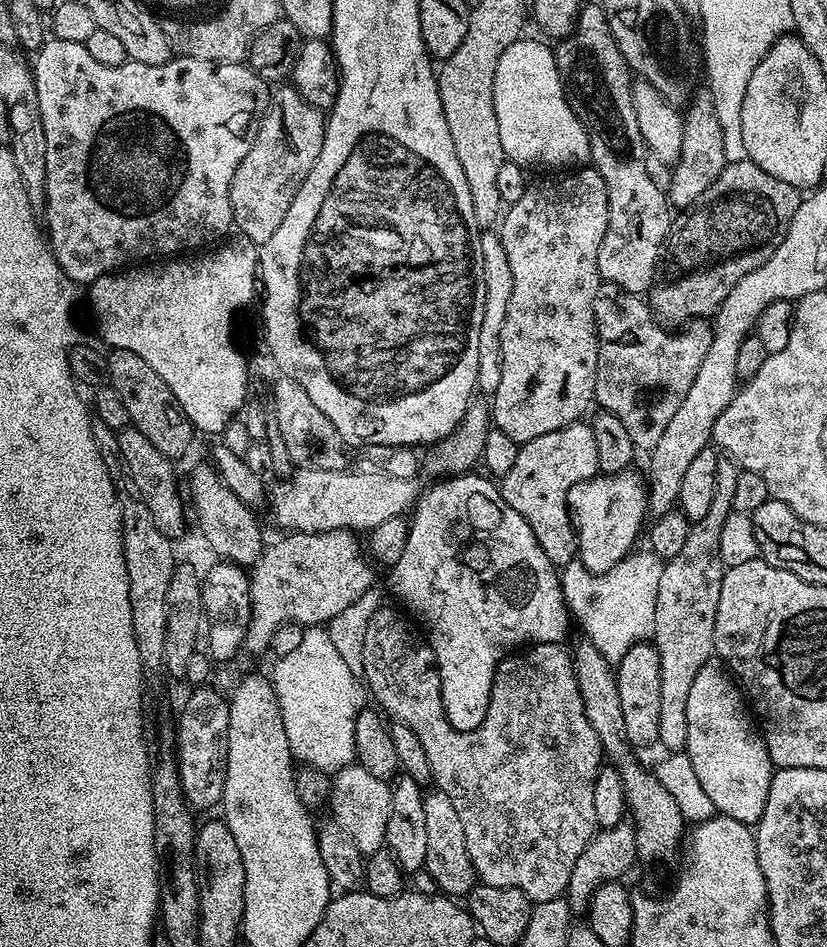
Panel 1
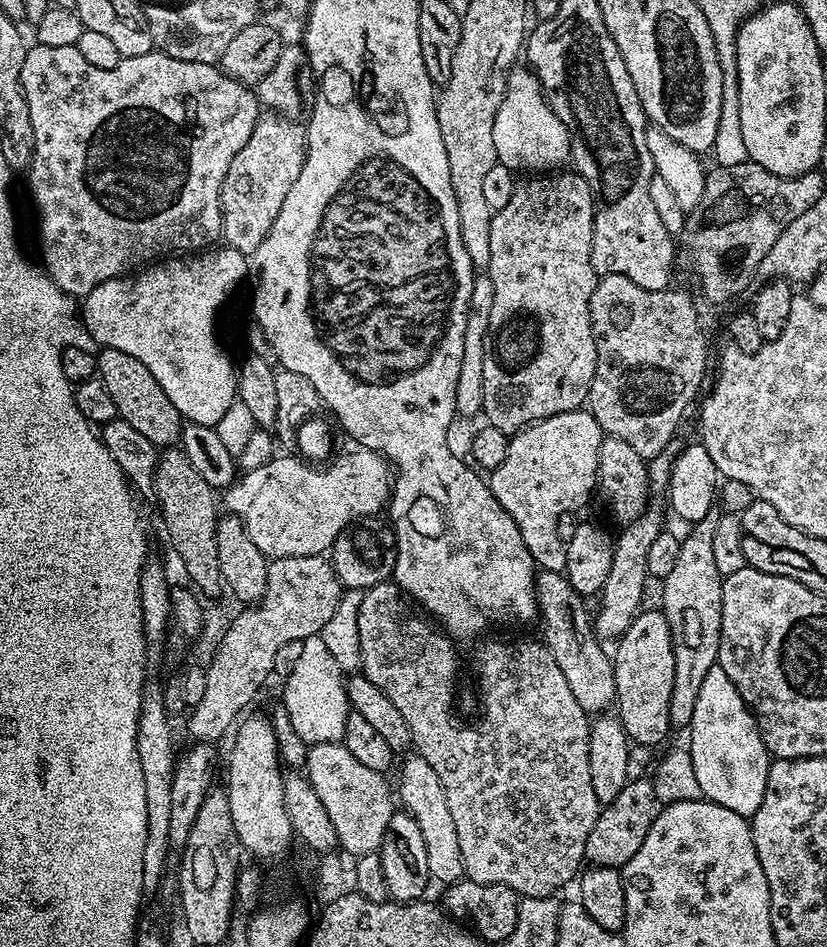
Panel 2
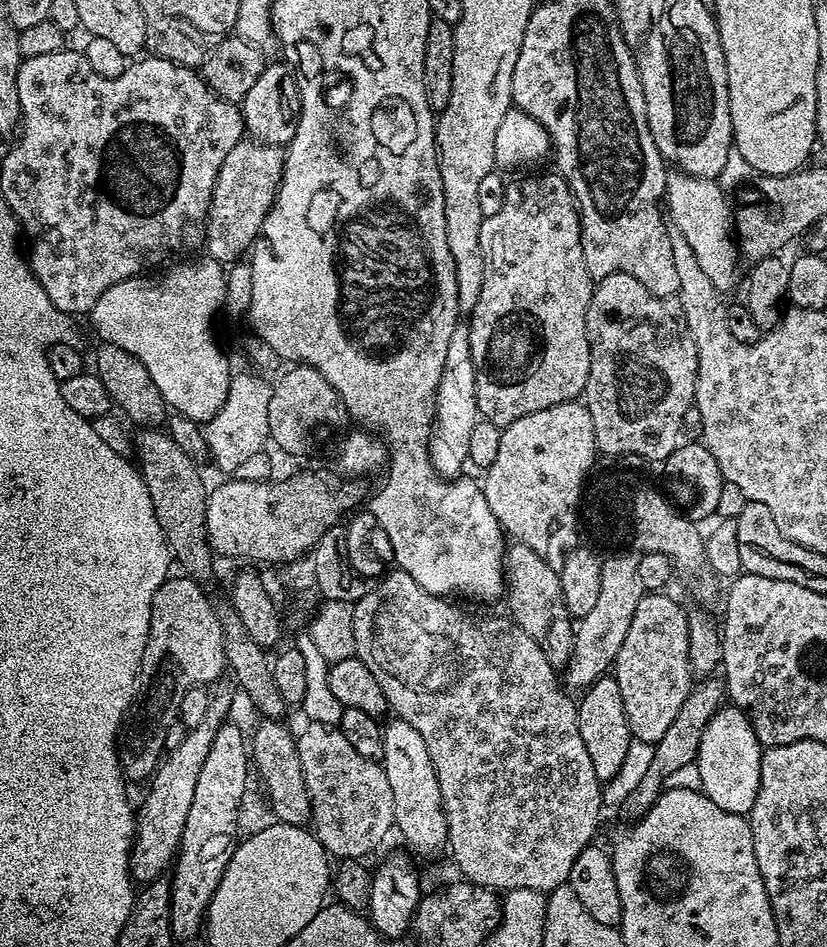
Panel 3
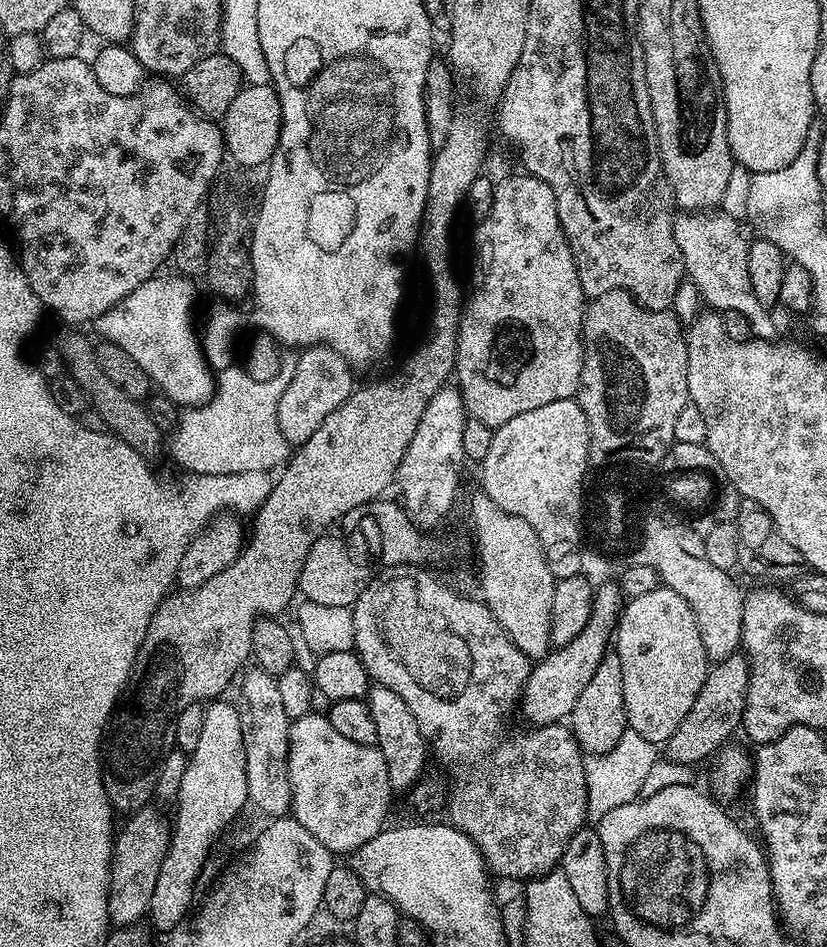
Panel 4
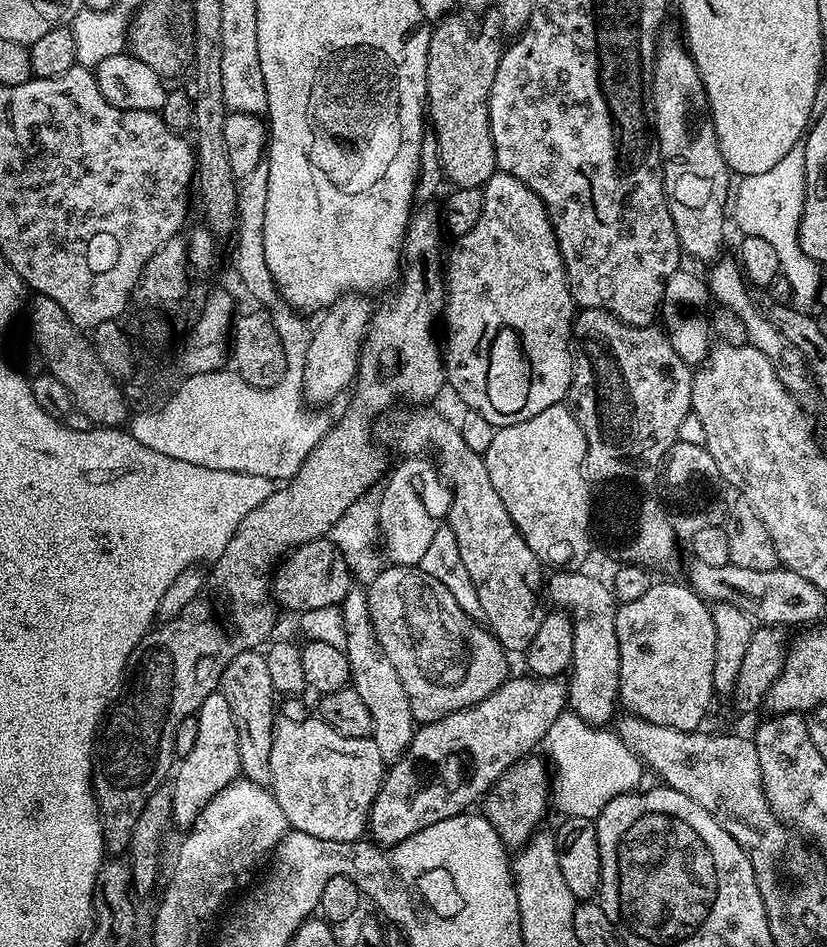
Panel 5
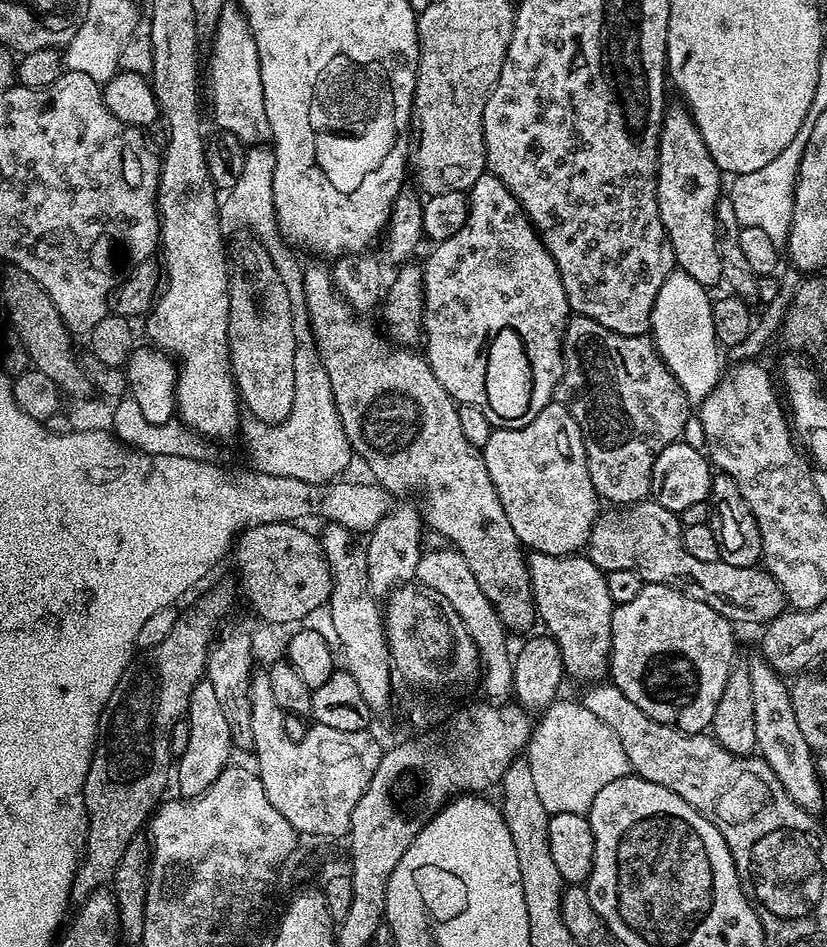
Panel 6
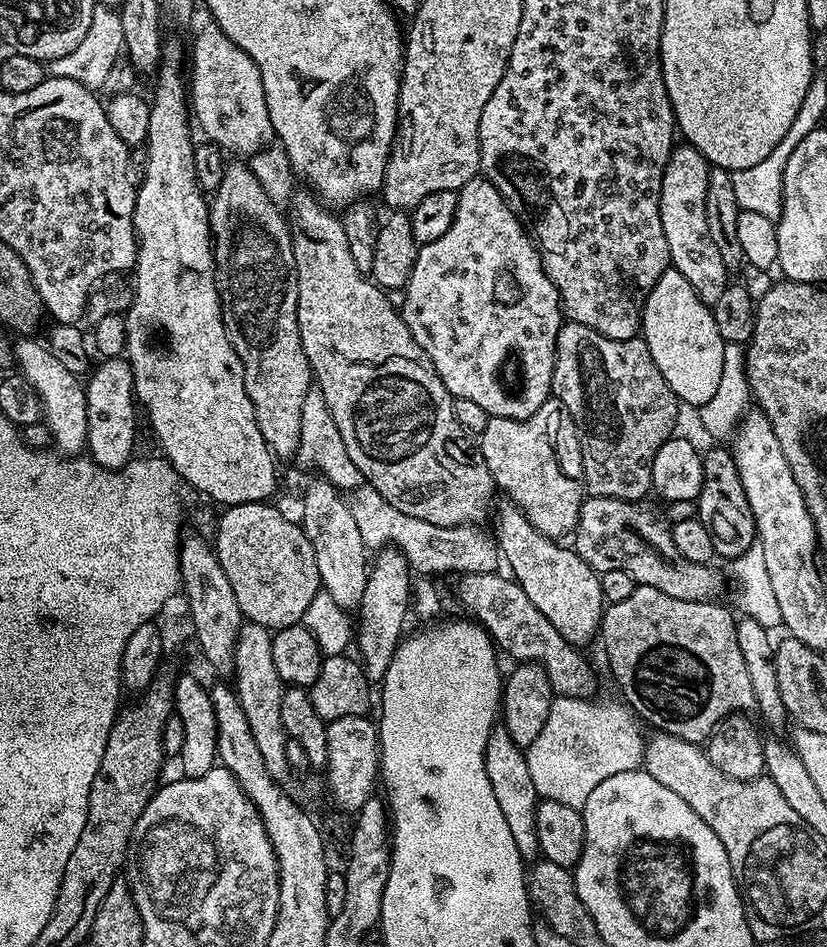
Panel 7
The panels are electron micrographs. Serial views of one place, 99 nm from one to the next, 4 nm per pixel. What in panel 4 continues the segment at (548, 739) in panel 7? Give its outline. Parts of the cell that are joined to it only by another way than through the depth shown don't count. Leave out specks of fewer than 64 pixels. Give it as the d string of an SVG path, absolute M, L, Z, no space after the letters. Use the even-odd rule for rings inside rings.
M631 730L624 732L622 738L618 738L618 746L614 746L614 750L601 756L589 755L584 762L588 820L598 822L606 814L610 814L610 810L618 810L618 806L626 806L630 801L637 799L642 790L642 782L657 758L657 745Z

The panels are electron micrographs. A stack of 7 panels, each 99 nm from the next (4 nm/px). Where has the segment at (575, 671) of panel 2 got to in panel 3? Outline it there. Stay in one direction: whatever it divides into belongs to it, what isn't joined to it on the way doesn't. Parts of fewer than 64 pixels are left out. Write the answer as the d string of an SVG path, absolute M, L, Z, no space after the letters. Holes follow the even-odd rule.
M519 542L507 545L504 553L504 583L506 585L506 601L511 619L530 638L546 642L553 653L567 654L572 651L574 620L568 615L566 602L562 598L562 582L559 571L547 564L543 556L534 554L530 546Z

